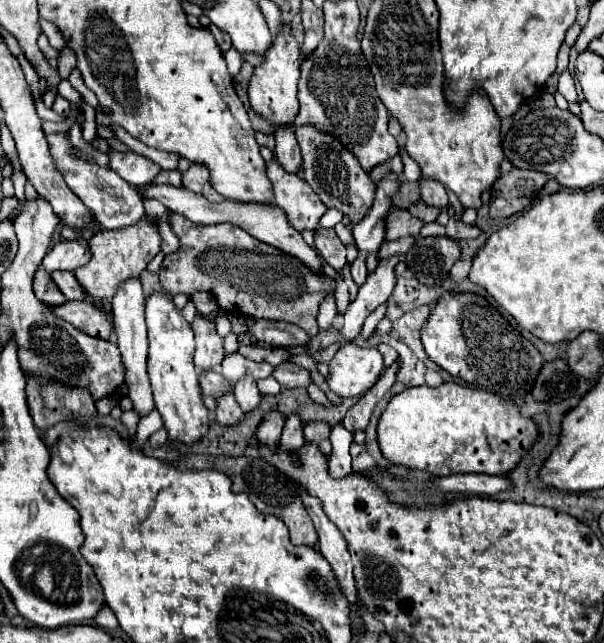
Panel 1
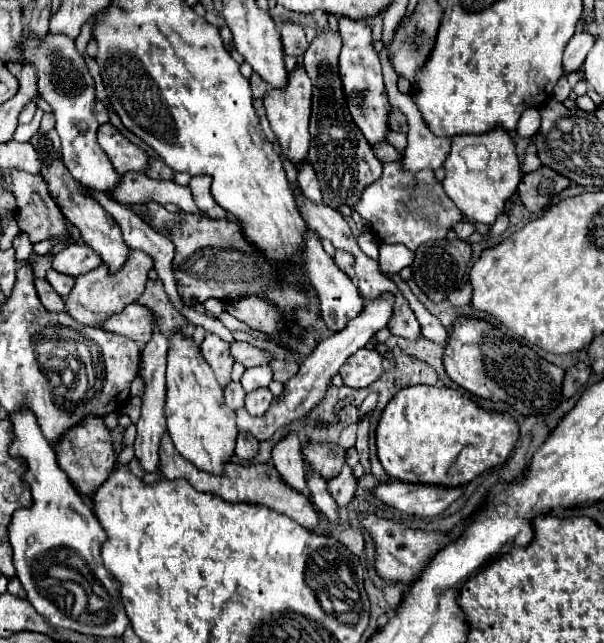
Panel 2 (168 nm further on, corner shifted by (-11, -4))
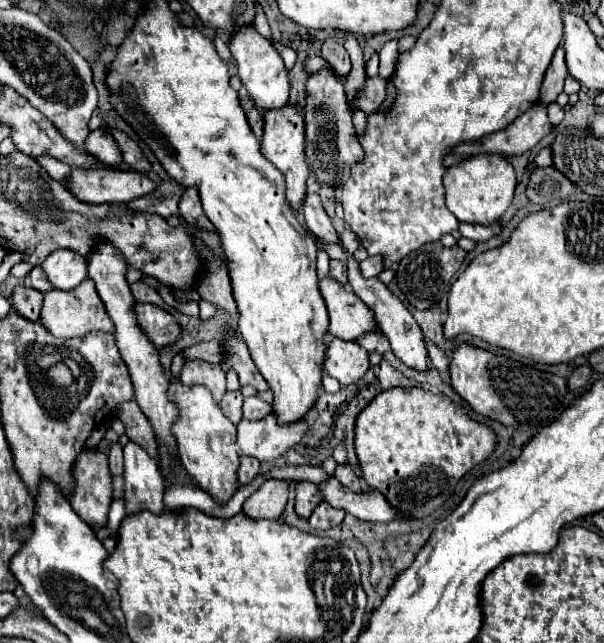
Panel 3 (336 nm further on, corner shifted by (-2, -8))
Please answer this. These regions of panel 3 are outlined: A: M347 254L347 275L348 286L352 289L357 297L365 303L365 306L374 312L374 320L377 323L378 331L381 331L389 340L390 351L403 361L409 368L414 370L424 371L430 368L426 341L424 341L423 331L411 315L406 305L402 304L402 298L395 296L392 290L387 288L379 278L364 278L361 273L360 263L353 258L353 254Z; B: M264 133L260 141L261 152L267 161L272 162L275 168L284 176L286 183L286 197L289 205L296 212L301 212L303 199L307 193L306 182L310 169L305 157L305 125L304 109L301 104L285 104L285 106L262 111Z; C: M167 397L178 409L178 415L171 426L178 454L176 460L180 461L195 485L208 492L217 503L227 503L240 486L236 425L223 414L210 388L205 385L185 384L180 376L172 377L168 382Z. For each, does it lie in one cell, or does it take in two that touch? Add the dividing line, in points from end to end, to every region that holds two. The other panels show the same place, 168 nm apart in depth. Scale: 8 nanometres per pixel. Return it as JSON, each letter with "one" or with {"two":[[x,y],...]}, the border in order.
{"A":"one","B":"one","C":"one"}

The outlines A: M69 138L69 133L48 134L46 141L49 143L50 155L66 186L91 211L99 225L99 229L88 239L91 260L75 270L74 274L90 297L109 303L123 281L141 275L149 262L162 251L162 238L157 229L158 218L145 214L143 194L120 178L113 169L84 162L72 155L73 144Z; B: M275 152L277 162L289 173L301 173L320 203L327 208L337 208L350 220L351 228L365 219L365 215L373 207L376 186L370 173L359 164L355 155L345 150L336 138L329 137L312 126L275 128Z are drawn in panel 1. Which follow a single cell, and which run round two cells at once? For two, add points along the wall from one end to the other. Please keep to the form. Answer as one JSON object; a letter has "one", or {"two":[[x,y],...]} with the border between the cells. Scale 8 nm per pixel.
{"A":{"two":[[144,213],[134,224],[126,225],[123,228],[99,228]]},"B":{"two":[[295,128],[293,130],[300,150],[300,169],[302,171]]}}

